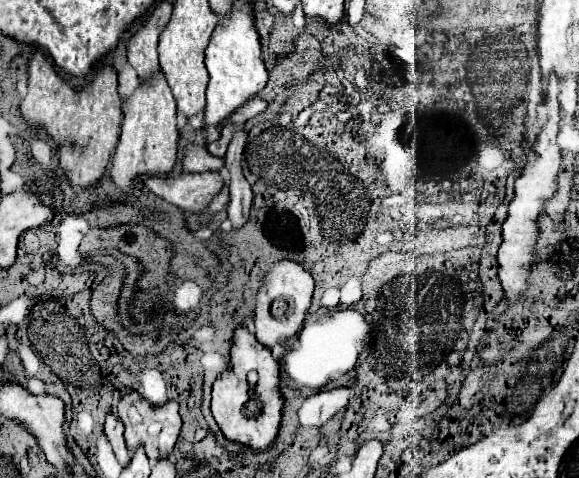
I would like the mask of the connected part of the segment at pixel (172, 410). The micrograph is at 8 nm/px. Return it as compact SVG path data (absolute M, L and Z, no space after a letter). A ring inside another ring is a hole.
M130 391L120 399L116 413L126 427L124 439L126 439L126 445L130 451L136 451L138 445L144 445L150 461L156 461L160 457L168 457L172 453L176 439L178 439L178 433L180 433L180 427L182 427L182 419L178 415L178 403L176 401L168 401L166 405L156 407L150 401L146 401L140 393Z

